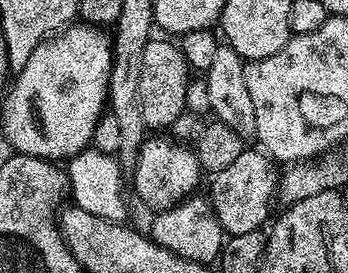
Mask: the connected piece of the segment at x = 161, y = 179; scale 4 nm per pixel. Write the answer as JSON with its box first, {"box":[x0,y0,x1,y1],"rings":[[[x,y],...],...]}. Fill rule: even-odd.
{"box":[130,134,202,213],"rings":[[[152,134],[145,139],[140,147],[140,153],[134,165],[134,176],[130,178],[130,188],[136,191],[136,196],[152,208],[153,213],[165,212],[182,201],[188,199],[197,191],[202,177],[200,160],[195,151],[187,143],[181,142],[168,134]]]}

